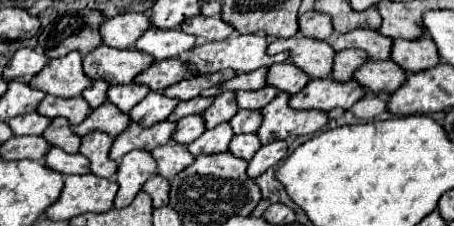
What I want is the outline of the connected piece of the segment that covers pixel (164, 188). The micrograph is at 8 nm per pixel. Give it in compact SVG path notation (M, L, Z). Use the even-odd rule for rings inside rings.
M154 174L154 176L142 186L142 190L144 190L146 194L150 194L154 208L162 208L162 206L168 204L168 188L170 188L170 182L168 182L166 178L158 176L158 174Z

